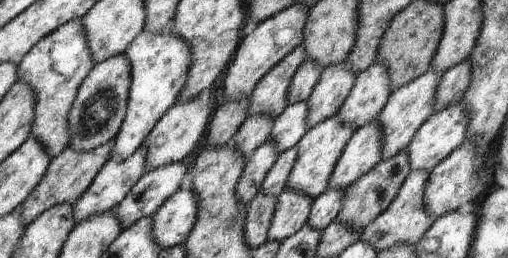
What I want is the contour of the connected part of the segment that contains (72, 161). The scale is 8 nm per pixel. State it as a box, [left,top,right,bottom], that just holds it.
[16,139,115,226]

